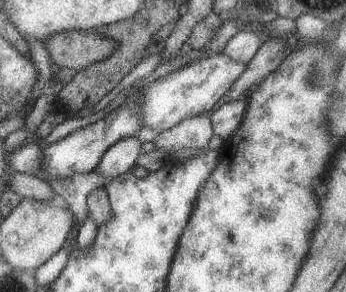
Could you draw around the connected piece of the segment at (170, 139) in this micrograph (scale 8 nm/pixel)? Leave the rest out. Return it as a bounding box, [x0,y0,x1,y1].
[152,114,214,155]

